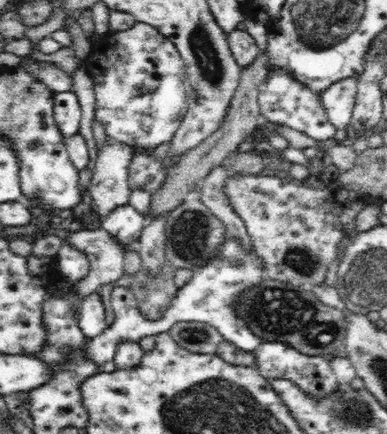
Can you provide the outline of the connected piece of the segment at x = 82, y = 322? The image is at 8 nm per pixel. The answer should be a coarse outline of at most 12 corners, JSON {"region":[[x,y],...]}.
{"region":[[97,292],[82,296],[78,327],[91,339],[108,327]]}

